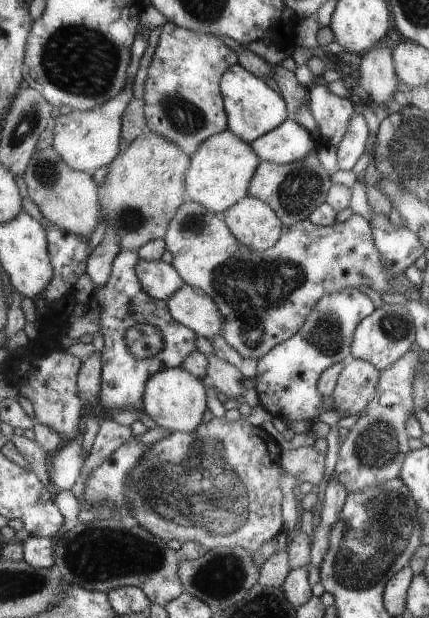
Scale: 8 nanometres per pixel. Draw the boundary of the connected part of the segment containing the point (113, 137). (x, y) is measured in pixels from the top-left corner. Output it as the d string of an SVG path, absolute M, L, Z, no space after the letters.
M127 82L126 88L118 97L107 101L93 110L74 109L66 115L60 115L53 128L51 146L65 159L65 162L78 171L95 172L102 166L109 165L121 153L122 120L129 103L133 99L133 83Z

